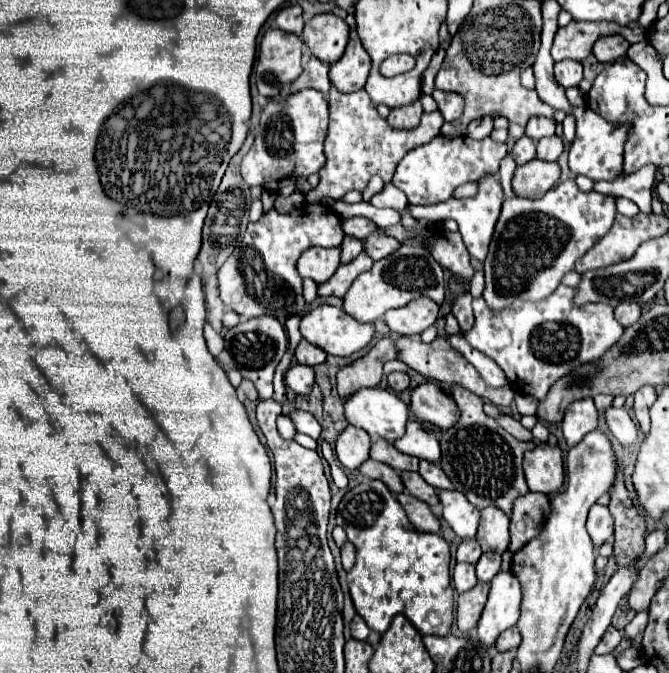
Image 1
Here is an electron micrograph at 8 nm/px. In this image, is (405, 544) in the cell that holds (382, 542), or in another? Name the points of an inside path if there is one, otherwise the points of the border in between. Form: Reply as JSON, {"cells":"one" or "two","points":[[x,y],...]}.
{"cells":"one","points":[[394,546]]}

